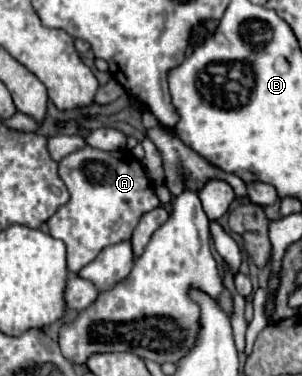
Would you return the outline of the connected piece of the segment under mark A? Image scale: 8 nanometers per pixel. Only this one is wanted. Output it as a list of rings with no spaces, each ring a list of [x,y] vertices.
[[[90,145],[70,153],[58,163],[62,181],[70,191],[70,201],[50,217],[50,235],[64,241],[68,249],[68,269],[74,273],[96,259],[108,247],[132,237],[142,215],[160,207],[160,199],[142,163],[130,151],[100,151]]]

